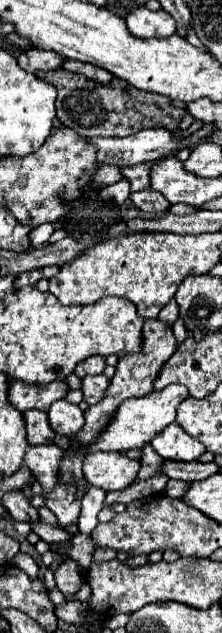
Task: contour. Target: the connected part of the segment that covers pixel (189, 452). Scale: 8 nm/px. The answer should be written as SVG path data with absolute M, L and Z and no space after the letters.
M176 422L166 426L166 430L162 430L150 444L164 460L174 462L194 462L206 452L206 446L180 430Z

